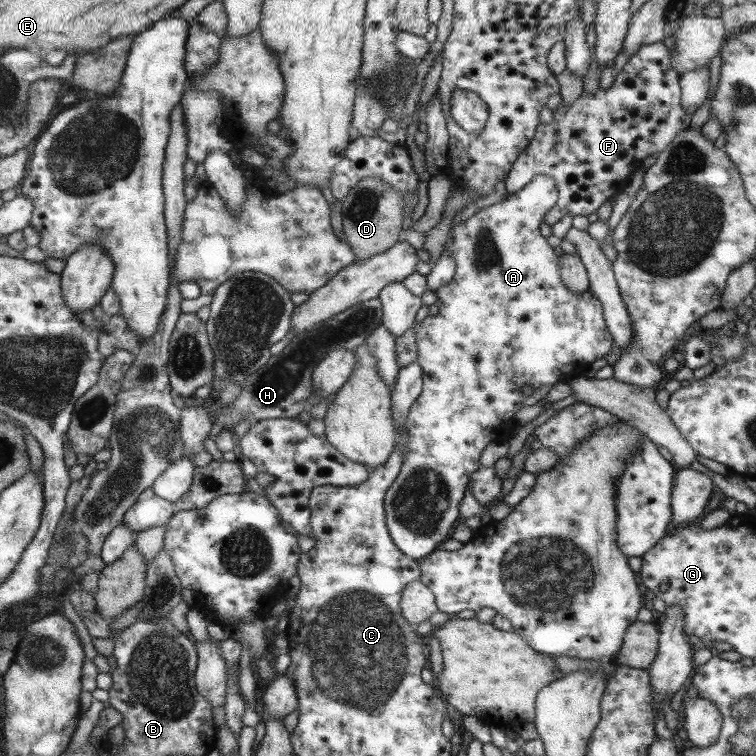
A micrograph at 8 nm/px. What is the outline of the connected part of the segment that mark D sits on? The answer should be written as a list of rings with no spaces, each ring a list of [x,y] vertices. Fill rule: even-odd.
[[[369,176],[349,188],[340,203],[344,240],[355,254],[356,262],[367,260],[375,254],[385,253],[401,238],[402,197],[392,186],[383,184],[378,178]]]

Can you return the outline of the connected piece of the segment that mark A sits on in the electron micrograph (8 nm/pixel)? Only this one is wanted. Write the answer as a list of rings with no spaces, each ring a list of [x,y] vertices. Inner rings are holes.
[[[538,174],[519,192],[505,194],[498,205],[479,209],[465,221],[453,226],[451,239],[447,239],[444,249],[450,252],[449,257],[453,257],[456,262],[455,276],[445,286],[431,290],[437,296],[434,302],[434,305],[437,306],[437,314],[432,317],[427,316],[421,322],[412,325],[417,353],[415,361],[423,371],[422,389],[420,396],[416,398],[408,412],[408,420],[406,421],[407,456],[400,466],[400,473],[397,474],[396,481],[389,486],[388,492],[383,498],[385,527],[388,528],[389,536],[395,543],[397,550],[400,550],[410,559],[418,562],[420,559],[425,559],[427,554],[433,553],[435,548],[447,539],[447,534],[451,532],[451,528],[454,528],[453,524],[459,516],[457,512],[459,512],[459,504],[461,498],[463,498],[463,492],[465,492],[467,476],[470,476],[480,467],[478,460],[482,450],[490,443],[497,444],[497,440],[499,440],[499,443],[501,443],[501,440],[507,440],[509,428],[501,428],[501,424],[511,424],[511,418],[513,418],[515,410],[519,410],[523,406],[531,406],[539,400],[545,401],[545,394],[551,390],[555,382],[563,383],[578,376],[579,372],[586,372],[593,360],[607,354],[609,348],[613,346],[613,342],[611,342],[612,334],[609,334],[608,328],[605,328],[603,304],[597,300],[597,297],[589,289],[583,292],[573,292],[564,285],[560,278],[560,272],[557,272],[555,252],[545,242],[545,238],[539,236],[537,226],[539,226],[539,222],[543,222],[543,214],[547,213],[547,210],[556,204],[558,197],[559,191],[556,182],[547,175]],[[522,386],[532,386],[533,393],[528,396],[522,395],[519,391]]]

